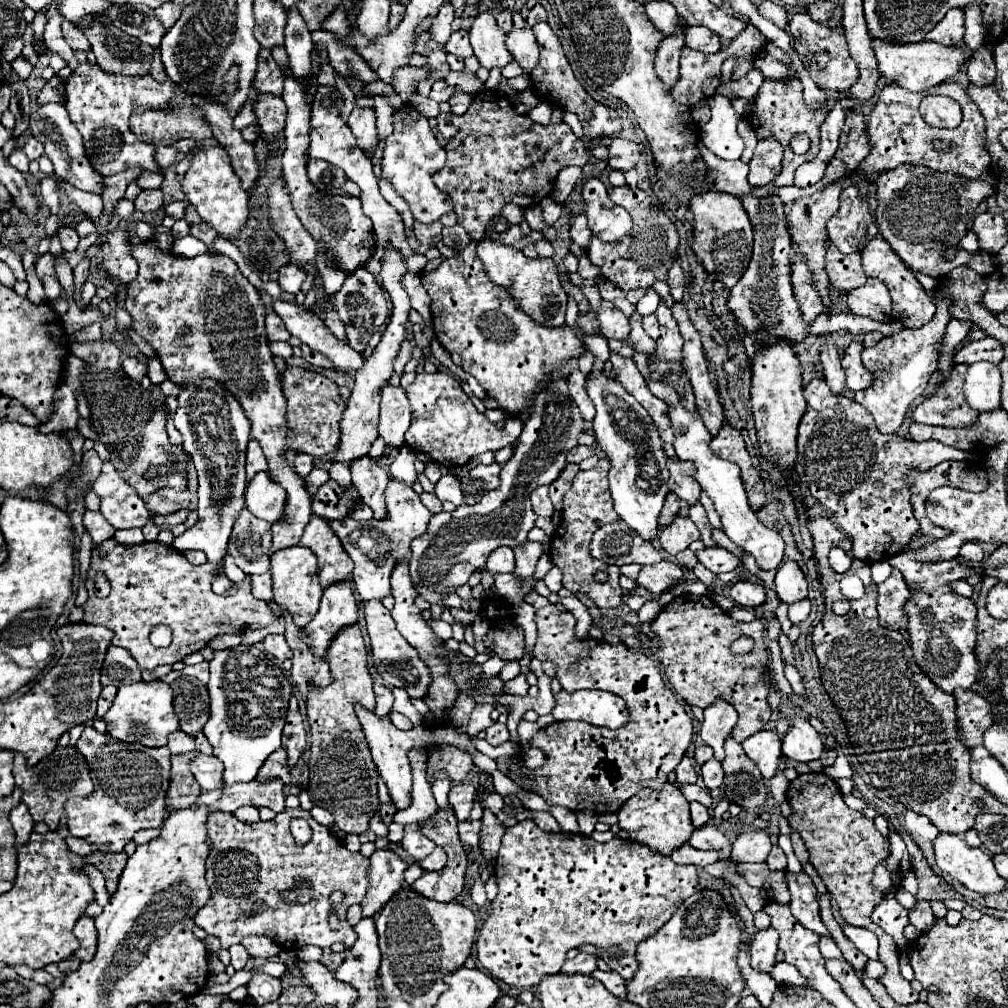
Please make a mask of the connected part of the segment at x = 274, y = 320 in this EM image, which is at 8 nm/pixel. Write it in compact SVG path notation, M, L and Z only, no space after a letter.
M276 313L266 315L266 335L268 335L268 341L288 341L290 339L288 329L284 327L282 319Z

